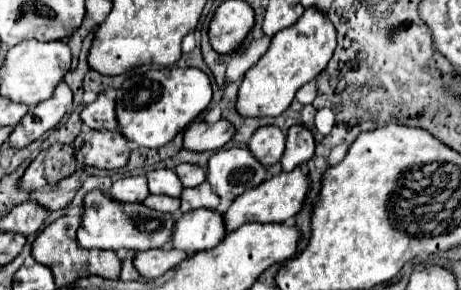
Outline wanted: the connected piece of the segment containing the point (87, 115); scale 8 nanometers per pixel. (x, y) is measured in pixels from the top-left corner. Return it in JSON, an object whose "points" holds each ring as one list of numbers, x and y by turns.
{"points":[[99,93,91,105,83,107,81,119,91,129,117,129,115,101,111,101,105,93]]}

